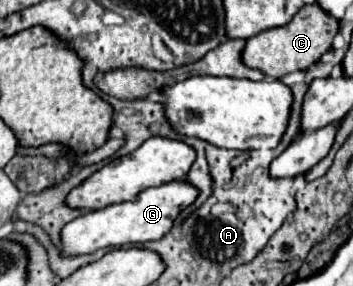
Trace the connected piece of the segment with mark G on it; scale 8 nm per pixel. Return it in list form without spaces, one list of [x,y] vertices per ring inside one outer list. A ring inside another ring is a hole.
[[[167,182],[143,190],[133,202],[119,202],[101,210],[83,212],[61,230],[61,256],[79,256],[97,252],[101,248],[121,248],[127,244],[159,240],[171,230],[173,220],[179,216],[179,212],[195,202],[197,194],[197,188],[187,182]]]

